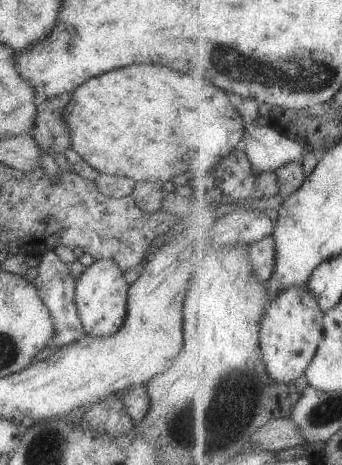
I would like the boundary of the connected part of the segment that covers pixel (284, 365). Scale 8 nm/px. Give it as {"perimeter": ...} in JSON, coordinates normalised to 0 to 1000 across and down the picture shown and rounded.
{"perimeter":[[[901,613],[848,619],[792,649],[766,701],[763,744],[784,804],[807,822],[851,828],[898,806],[947,729],[950,680],[930,641],[901,624]]]}

